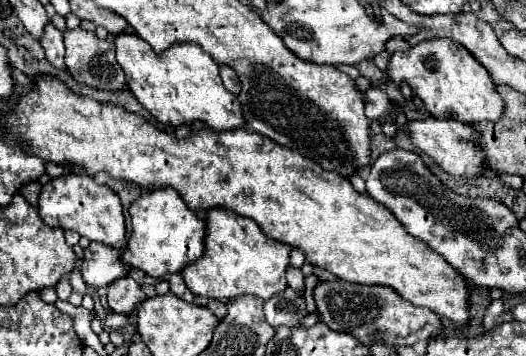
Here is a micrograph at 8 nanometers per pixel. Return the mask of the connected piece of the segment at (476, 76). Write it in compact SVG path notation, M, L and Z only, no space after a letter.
M453 38L423 40L405 52L395 52L389 60L387 74L395 86L409 84L413 94L421 98L427 112L435 118L455 118L469 124L497 120L503 112L503 100L495 92L487 70Z

